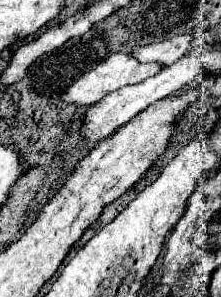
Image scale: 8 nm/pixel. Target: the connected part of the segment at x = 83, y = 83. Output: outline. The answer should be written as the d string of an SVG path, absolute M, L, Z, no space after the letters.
M115 53L95 69L77 79L63 95L61 101L77 107L87 107L103 99L109 91L117 91L125 85L135 85L151 75L157 75L161 67L157 63L137 63L127 53Z

